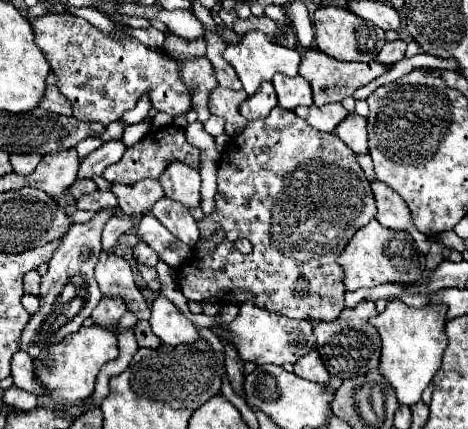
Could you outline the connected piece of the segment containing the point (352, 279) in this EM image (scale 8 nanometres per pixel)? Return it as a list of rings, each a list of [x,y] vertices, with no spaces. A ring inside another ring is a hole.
[[[371,220],[367,226],[357,230],[347,248],[341,252],[337,264],[341,264],[345,272],[343,284],[347,290],[373,288],[383,282],[411,284],[413,280],[417,280],[417,276],[423,276],[425,272],[425,256],[417,250],[413,238],[407,232],[385,228],[377,220]]]

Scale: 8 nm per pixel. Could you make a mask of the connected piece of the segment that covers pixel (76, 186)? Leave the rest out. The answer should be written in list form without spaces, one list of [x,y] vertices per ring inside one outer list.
[[[83,178],[83,180],[75,180],[73,184],[71,184],[71,188],[69,188],[69,192],[71,192],[71,196],[75,196],[75,198],[81,198],[83,194],[87,194],[87,192],[93,192],[97,186],[95,186],[95,182],[93,180],[87,180],[87,178]]]

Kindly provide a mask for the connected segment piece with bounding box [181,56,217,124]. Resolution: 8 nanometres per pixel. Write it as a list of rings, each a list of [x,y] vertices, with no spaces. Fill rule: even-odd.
[[[205,56],[203,58],[193,58],[193,60],[187,60],[187,62],[181,62],[181,78],[183,78],[183,82],[191,88],[195,88],[195,92],[193,92],[193,110],[197,112],[197,120],[201,122],[201,124],[205,124],[207,120],[209,120],[209,108],[207,108],[207,96],[209,96],[209,92],[217,86],[217,80],[215,80],[215,76],[213,76],[213,66],[209,66],[209,60],[205,60]]]

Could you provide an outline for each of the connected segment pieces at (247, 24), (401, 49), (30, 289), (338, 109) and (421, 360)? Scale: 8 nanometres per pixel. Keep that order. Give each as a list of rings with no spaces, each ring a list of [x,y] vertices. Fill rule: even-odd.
[[[249,16],[247,20],[237,18],[231,26],[233,32],[237,34],[245,34],[249,30],[259,30],[263,32],[269,40],[273,40],[275,44],[281,44],[285,48],[297,48],[297,36],[293,32],[293,28],[289,24],[277,24],[275,20],[267,18],[267,16]]]
[[[399,38],[399,40],[395,40],[395,42],[387,42],[385,46],[383,46],[383,50],[379,52],[379,60],[381,62],[385,62],[385,64],[393,64],[393,62],[399,62],[399,60],[403,60],[405,58],[405,48],[407,48],[407,44]]]
[[[31,270],[27,276],[25,276],[25,292],[27,294],[39,294],[39,282],[41,282],[41,274],[37,270]]]
[[[337,102],[337,104],[325,104],[325,106],[297,106],[293,110],[299,118],[303,118],[309,126],[321,132],[331,132],[345,116],[347,110]]]
[[[391,300],[387,308],[377,314],[373,326],[381,336],[379,372],[395,390],[399,404],[413,406],[421,400],[421,392],[441,368],[441,358],[447,348],[445,336],[445,308],[441,304],[427,304],[423,308],[409,308],[399,300]]]

